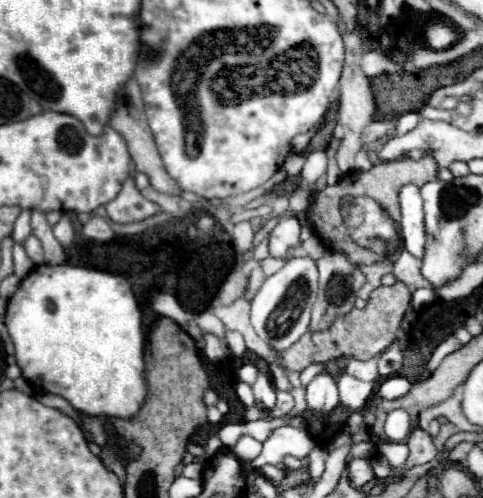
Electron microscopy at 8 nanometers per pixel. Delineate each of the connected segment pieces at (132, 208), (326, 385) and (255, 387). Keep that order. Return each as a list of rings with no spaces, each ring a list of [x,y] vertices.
[[[134,165],[130,171],[130,177],[126,179],[126,183],[122,185],[122,191],[110,201],[106,203],[106,211],[108,217],[116,223],[130,223],[130,221],[142,221],[146,217],[152,217],[154,213],[158,213],[158,205],[154,205],[152,201],[148,201],[136,187],[134,183]]]
[[[318,373],[306,387],[306,401],[318,415],[328,415],[338,405],[338,387],[330,373]]]
[[[258,373],[258,379],[252,383],[252,391],[254,391],[256,399],[262,401],[266,407],[272,409],[276,405],[276,391],[264,373]]]

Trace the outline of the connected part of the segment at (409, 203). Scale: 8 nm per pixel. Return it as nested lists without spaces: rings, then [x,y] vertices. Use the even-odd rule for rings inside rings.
[[[406,183],[400,189],[400,227],[402,227],[402,239],[406,249],[422,257],[424,245],[426,245],[426,235],[424,235],[424,211],[422,211],[422,197],[420,189],[414,183]]]

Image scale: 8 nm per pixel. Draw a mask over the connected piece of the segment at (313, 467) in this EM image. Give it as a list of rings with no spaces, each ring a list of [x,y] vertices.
[[[316,447],[312,453],[310,453],[310,475],[314,481],[320,481],[322,473],[324,473],[324,459],[326,459],[328,451],[322,449],[322,447]]]

